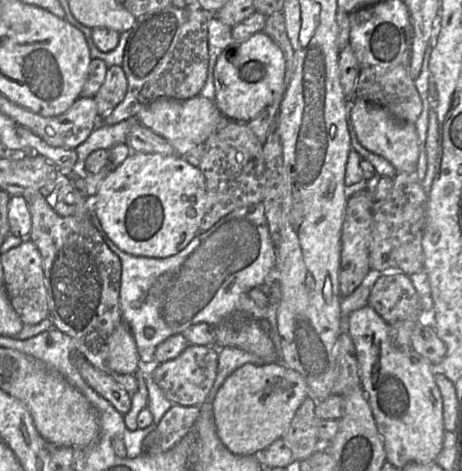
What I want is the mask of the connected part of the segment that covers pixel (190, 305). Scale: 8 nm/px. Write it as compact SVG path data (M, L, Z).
M262 202L232 211L209 230L199 233L183 250L166 258L134 256L122 251L108 237L93 208L90 209L90 215L104 242L121 261L119 296L122 322L127 325L135 339L141 362L153 361L155 350L160 343L172 335L182 334L194 324L205 322L216 326L235 310L249 312L258 320L263 319L263 309L248 296L250 289L260 287L268 275L275 271L276 248L271 240Z

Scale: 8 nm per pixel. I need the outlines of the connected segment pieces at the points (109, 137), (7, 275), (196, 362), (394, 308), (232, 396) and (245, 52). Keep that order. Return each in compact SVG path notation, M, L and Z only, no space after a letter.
M129 118L115 125L105 125L101 121L102 119L99 120L99 124L89 137L75 148L78 156L77 161L83 161L85 164L91 152L98 149L109 150L117 144L126 143L131 127L139 122L137 118Z
M30 238L1 254L4 283L9 300L22 322L35 325L49 317L49 300L41 254Z
M189 344L176 358L160 363L151 377L173 404L199 407L207 398L217 374L218 350L216 346Z
M404 273L381 275L372 287L368 301L388 325L401 320L415 323L422 316L420 298Z
M281 362L264 365L245 364L231 373L213 402L213 414L217 435L223 444L236 455L253 455L261 453L275 440L283 437L289 428L297 410L309 396L304 377Z
M264 32L252 35L244 41L233 41L218 56L214 67L215 104L221 113L232 120L249 123L277 96L285 93L286 62L281 49Z

